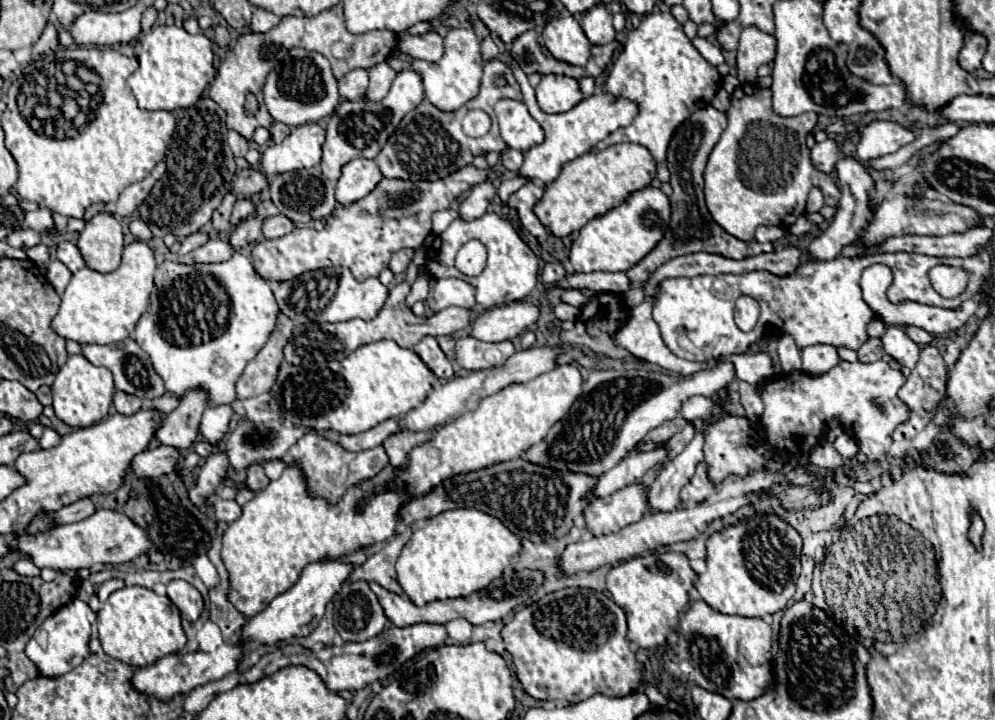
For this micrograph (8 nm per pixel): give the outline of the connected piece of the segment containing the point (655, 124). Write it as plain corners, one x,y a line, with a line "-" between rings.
648,13
642,17
640,27
628,33
624,51
614,61
610,75
604,83
604,93
624,97
638,105
638,113
632,125
610,133
596,149
606,149
616,143
632,141
644,145
652,157
662,163
666,159
668,141
674,129
688,119
694,111
710,105
712,97
722,85
722,75
710,65
698,49
684,35
682,25
672,13

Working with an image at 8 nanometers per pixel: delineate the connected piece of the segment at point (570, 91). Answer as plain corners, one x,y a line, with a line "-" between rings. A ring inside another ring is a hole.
544,75
536,87
536,99
542,111
564,113
584,97
576,79
566,75

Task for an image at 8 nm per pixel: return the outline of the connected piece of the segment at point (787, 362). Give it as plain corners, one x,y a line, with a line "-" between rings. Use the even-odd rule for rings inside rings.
782,335
778,341
778,357
780,367
784,373
796,373
800,371
800,349
796,347
794,339
790,335

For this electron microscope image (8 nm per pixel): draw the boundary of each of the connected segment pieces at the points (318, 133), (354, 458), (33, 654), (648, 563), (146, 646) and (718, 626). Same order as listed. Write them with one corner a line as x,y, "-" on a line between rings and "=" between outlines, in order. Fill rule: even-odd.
318,123
294,127
282,143
276,143
264,151
260,161
264,173
278,175
318,165
322,159
324,137
326,129
320,127
=
306,433
304,437
298,439
298,443
294,443
286,451
282,461
288,463
290,467
298,467
304,473
308,495
322,497
330,505
336,505
342,499
344,491
348,491
348,487
360,485
362,481
378,475
388,465
388,455
382,445
374,449
366,449
366,451
348,451
340,447
338,443
332,443
316,433
=
74,599
72,603
60,607
60,611
56,611
54,615
50,615
44,621
40,631
26,645
26,655
38,667
40,675
58,677
58,675
72,671
74,667
78,667
84,661
84,657
90,653
90,649
88,649
90,631
92,631
90,617
94,617
92,609
84,601
-
38,637
42,637
42,639
38,639
=
650,553
614,565
606,575
606,587
614,603
628,615
628,639
644,649
664,645
690,601
696,577
684,553
=
138,585
118,589
106,599
102,609
98,611
98,635
100,635
104,653
112,659
118,659
118,661
130,665
130,667
146,667
146,665
162,659
164,655
178,653
186,645
186,635
180,625
178,607
168,597
160,597
154,591
150,591
146,587
138,587
=
694,601
678,627
678,645
664,655
666,671
680,681
692,681
726,699
752,701
764,695
772,675
772,629
762,619
722,615
704,601

